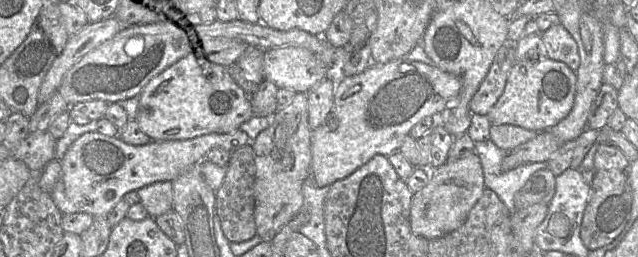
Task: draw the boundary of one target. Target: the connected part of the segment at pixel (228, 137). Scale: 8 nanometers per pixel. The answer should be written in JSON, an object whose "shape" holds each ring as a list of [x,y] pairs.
{"shape":[[[241,131],[208,134],[183,141],[154,142],[142,146],[125,143],[120,137],[88,132],[78,137],[60,160],[62,172],[51,195],[60,212],[88,213],[107,217],[124,195],[157,182],[173,181],[184,170],[198,164],[214,148],[233,152],[249,144],[249,136]]]}

